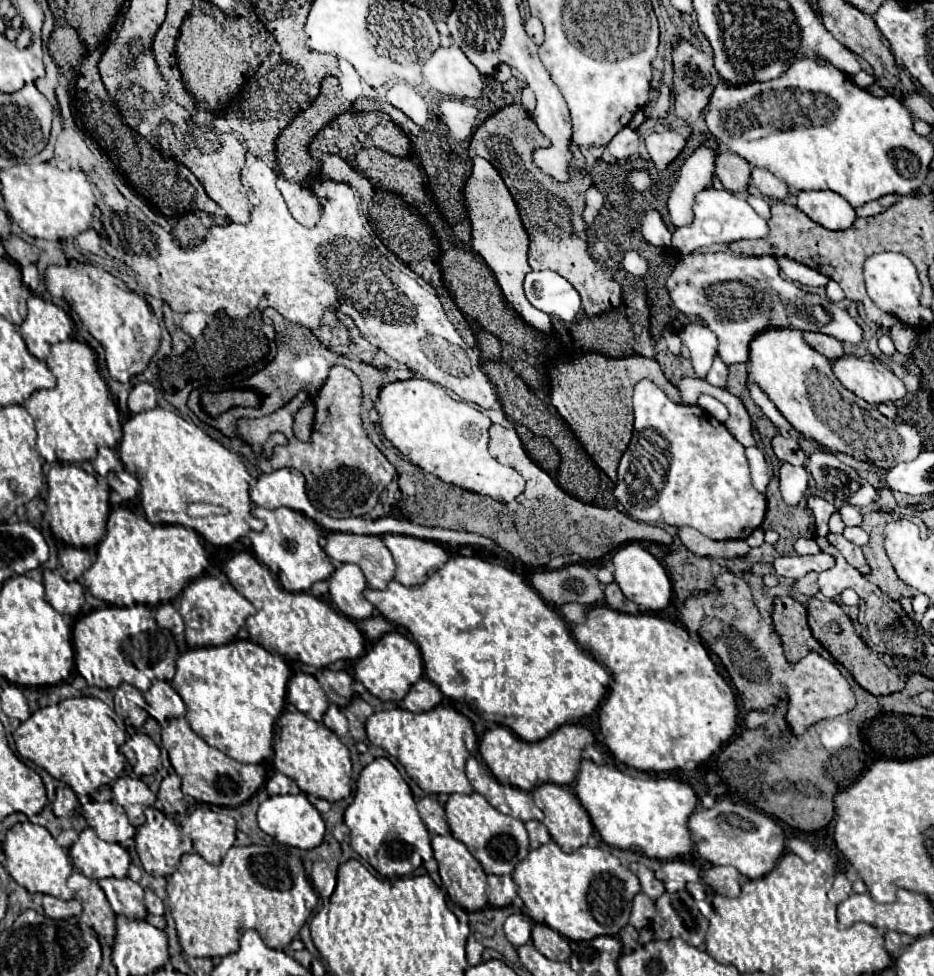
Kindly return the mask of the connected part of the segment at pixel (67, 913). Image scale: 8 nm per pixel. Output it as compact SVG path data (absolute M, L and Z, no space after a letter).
M44 896L44 912L48 918L52 920L62 920L62 918L70 918L70 916L80 916L82 914L82 904L72 898L72 900L60 900L56 896Z

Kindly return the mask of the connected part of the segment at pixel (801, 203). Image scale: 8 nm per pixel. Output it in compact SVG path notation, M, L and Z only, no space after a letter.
M816 190L816 192L798 192L796 204L810 220L828 228L828 230L848 230L854 220L854 208L832 190Z

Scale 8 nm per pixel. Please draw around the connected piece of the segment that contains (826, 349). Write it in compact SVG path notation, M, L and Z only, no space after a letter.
M804 332L802 336L804 336L804 340L806 340L808 346L812 346L816 352L820 352L822 356L826 356L828 360L836 360L836 358L840 358L844 354L842 342L836 340L836 338L832 338L832 336L828 336L828 334Z

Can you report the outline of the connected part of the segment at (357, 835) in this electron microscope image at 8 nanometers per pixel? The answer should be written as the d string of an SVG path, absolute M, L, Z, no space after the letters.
M376 758L368 764L356 782L354 802L344 812L344 822L350 828L352 848L388 880L412 874L426 858L430 858L430 834L420 820L414 796L388 758Z

